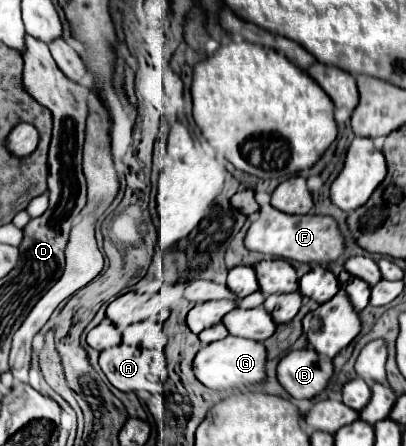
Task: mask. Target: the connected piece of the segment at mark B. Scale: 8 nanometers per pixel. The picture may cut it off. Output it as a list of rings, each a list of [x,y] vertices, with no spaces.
[[[304,348],[288,352],[278,364],[278,380],[286,392],[296,398],[314,398],[320,394],[332,376],[332,360]]]

